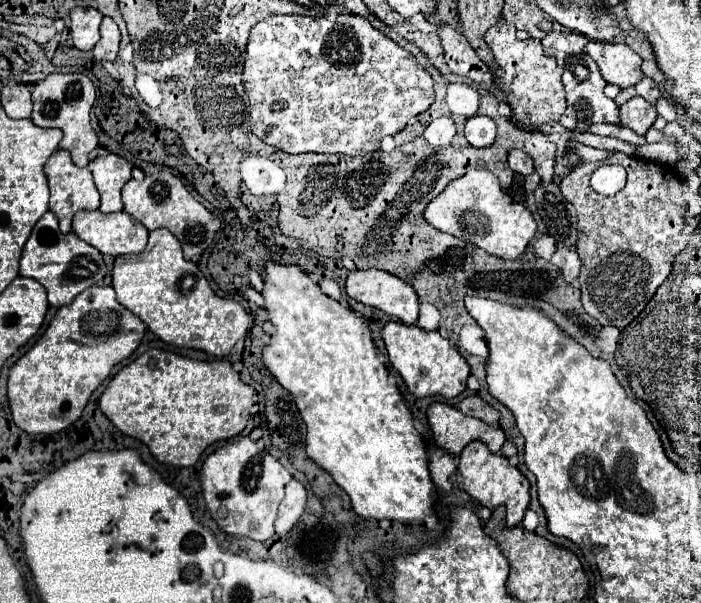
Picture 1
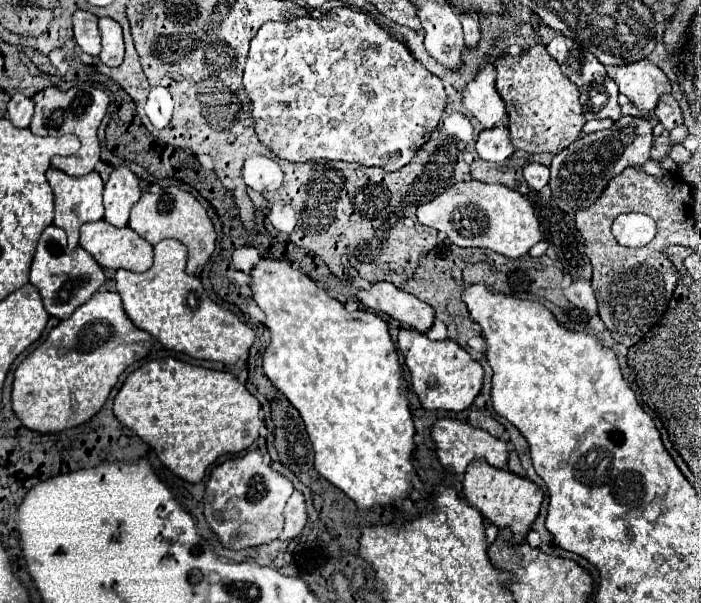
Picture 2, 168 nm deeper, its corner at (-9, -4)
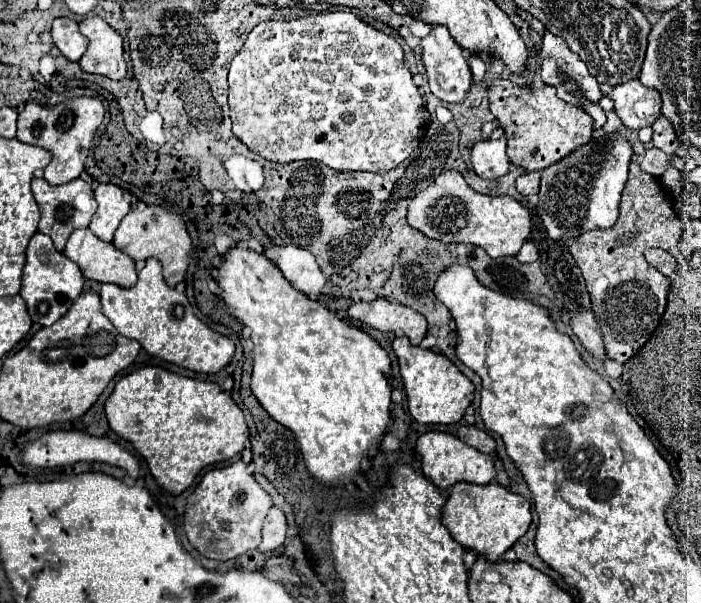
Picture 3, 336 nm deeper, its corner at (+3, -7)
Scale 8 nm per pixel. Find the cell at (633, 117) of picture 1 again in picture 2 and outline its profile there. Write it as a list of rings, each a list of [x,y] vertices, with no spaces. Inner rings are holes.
[[[620,116],[620,120],[616,120],[608,130],[588,134],[556,154],[550,166],[550,188],[556,206],[574,216],[580,206],[594,204],[612,176],[620,174],[632,164],[646,162],[650,158],[652,128],[656,126],[656,122],[656,118]]]

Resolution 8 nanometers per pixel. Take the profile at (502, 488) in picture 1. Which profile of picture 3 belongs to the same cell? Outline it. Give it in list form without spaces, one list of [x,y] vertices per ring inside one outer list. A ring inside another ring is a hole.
[[[456,483],[442,509],[442,523],[450,531],[450,535],[464,549],[474,551],[488,561],[498,561],[528,531],[530,521],[530,503],[522,495],[510,493],[498,483]]]

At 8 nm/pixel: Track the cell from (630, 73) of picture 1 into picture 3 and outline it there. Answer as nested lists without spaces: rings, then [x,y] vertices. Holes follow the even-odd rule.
[[[638,79],[624,85],[602,85],[600,91],[614,101],[614,113],[628,129],[642,129],[652,125],[662,113],[660,93],[656,89],[644,87]]]

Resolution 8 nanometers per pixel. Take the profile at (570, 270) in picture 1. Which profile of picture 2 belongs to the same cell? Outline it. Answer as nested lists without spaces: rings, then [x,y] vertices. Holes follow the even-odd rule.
[[[572,280],[568,288],[564,288],[564,296],[578,308],[586,310],[590,316],[598,312],[598,304],[596,304],[596,298],[594,298],[594,292],[590,288],[590,282],[588,280]]]

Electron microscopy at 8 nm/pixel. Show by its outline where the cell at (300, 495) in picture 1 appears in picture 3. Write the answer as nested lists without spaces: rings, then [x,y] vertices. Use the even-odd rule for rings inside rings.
[[[272,507],[262,525],[262,541],[260,541],[258,551],[268,553],[268,551],[274,551],[276,547],[280,547],[286,539],[286,531],[288,531],[288,523],[286,523],[282,509]]]

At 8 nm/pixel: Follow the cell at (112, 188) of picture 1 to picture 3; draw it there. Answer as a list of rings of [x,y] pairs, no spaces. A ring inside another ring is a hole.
[[[100,183],[94,197],[98,201],[98,211],[90,223],[90,231],[102,241],[110,243],[120,221],[130,211],[130,205],[124,201],[122,189],[112,183]]]

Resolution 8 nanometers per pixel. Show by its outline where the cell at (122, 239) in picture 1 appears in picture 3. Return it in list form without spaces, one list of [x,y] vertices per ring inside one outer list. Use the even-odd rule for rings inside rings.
[[[90,229],[74,231],[62,253],[74,261],[90,281],[114,283],[118,287],[132,287],[136,283],[134,261],[112,243],[100,241]]]

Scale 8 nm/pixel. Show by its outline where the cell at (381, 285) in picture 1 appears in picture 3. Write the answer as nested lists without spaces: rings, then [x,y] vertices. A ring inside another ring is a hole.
[[[374,299],[374,301],[360,301],[348,309],[348,315],[356,321],[362,321],[378,331],[392,331],[396,335],[404,335],[410,339],[412,345],[418,345],[426,333],[428,325],[426,319],[404,305],[394,305],[388,299]]]

